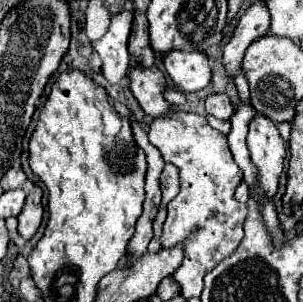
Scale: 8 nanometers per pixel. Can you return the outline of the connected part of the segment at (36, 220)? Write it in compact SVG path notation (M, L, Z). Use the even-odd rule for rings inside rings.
M34 188L34 192L28 194L28 198L26 198L26 208L18 216L18 234L24 240L30 240L42 224L44 208L42 208L40 200L42 200L42 190Z

